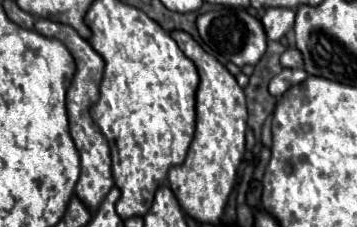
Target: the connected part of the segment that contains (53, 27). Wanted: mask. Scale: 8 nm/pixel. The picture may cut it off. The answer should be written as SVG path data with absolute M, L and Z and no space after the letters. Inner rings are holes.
M35 19L35 31L45 35L45 37L55 37L59 41L65 43L65 47L71 51L75 63L77 63L77 73L67 89L67 115L69 115L69 131L71 137L75 141L75 147L81 155L81 179L77 181L75 193L77 197L91 209L95 211L101 201L105 199L105 195L111 191L111 187L115 185L113 179L113 171L111 171L111 155L109 155L109 143L105 139L105 135L99 131L99 127L95 125L95 121L89 115L89 109L97 103L99 99L99 83L103 79L103 69L105 69L105 61L103 57L91 47L91 43L87 39L83 39L73 27L51 21L51 19Z

